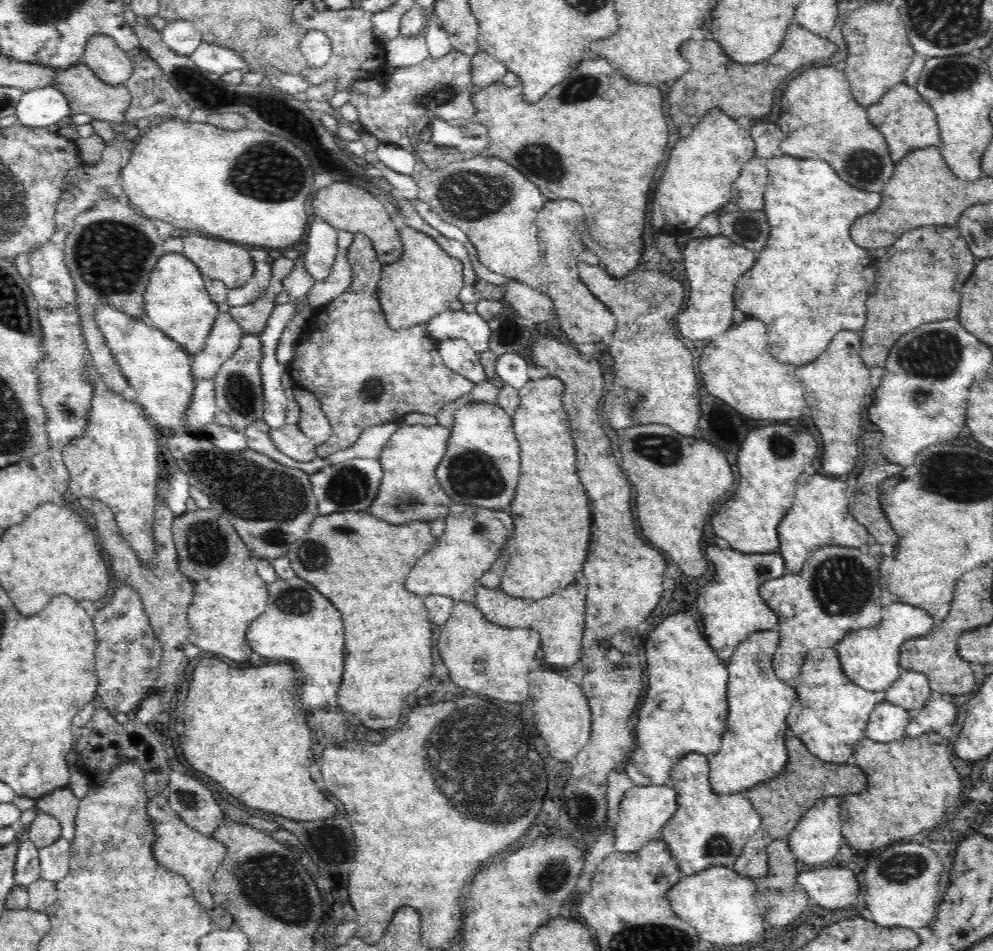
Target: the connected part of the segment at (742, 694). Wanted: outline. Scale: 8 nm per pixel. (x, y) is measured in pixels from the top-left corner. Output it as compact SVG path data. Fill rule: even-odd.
M778 630L754 632L735 648L727 664L730 672L728 726L720 752L708 756L709 780L717 793L742 793L758 783L771 782L788 764L784 744L788 730L786 718L789 718L791 708L797 705L797 692L792 684L784 684L773 669L773 658L779 642Z

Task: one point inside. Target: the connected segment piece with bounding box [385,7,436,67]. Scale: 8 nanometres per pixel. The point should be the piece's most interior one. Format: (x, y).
(402, 51)

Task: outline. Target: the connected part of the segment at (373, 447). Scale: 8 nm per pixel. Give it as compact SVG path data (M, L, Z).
M392 422L365 428L354 446L335 452L333 462L352 460L356 456L379 459L384 445L399 426L399 422Z

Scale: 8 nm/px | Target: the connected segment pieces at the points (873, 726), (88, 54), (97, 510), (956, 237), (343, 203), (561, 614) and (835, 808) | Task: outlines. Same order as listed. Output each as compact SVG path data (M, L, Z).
M880 701L869 716L865 737L876 742L892 742L905 736L912 713L891 701Z
M93 33L86 40L82 62L106 84L125 84L130 78L133 63L129 52L107 34Z
M159 498L157 499L158 504L156 505L155 523L153 526L157 557L153 570L148 570L148 567L144 567L144 563L136 558L136 554L133 554L132 547L129 546L126 539L120 536L117 531L117 523L114 522L113 512L109 510L107 504L101 503L100 500L92 499L90 513L97 520L97 532L99 531L101 535L100 542L103 541L105 556L108 559L108 564L113 569L115 579L127 582L140 593L149 623L160 641L163 655L160 674L156 678L153 691L161 695L168 684L178 682L176 680L178 678L178 668L180 668L185 655L182 650L189 642L188 611L195 592L190 579L179 570L177 548L173 537L174 532L172 531L173 520L175 519L174 513L164 503L160 502Z
M916 228L906 232L896 244L888 248L888 252L876 264L876 292L868 296L868 322L862 330L861 357L869 366L884 368L886 358L894 342L926 322L948 320L958 316L960 308L960 288L966 278L972 274L976 258L968 250L966 240L960 236L956 228Z
M333 182L316 193L311 205L317 219L327 222L338 230L348 229L350 232L362 232L371 238L378 260L384 265L392 265L402 257L404 247L399 233L401 224L390 216L383 201L364 187L351 182Z
M570 584L564 590L558 589L550 596L534 600L510 596L501 588L477 587L474 604L489 621L508 628L536 629L541 636L541 650L545 660L562 668L579 665L583 651L585 631L586 588L580 584Z
M825 797L808 809L800 822L789 834L789 845L797 860L814 865L828 862L838 854L842 842L842 820L840 820L840 800L837 797Z

